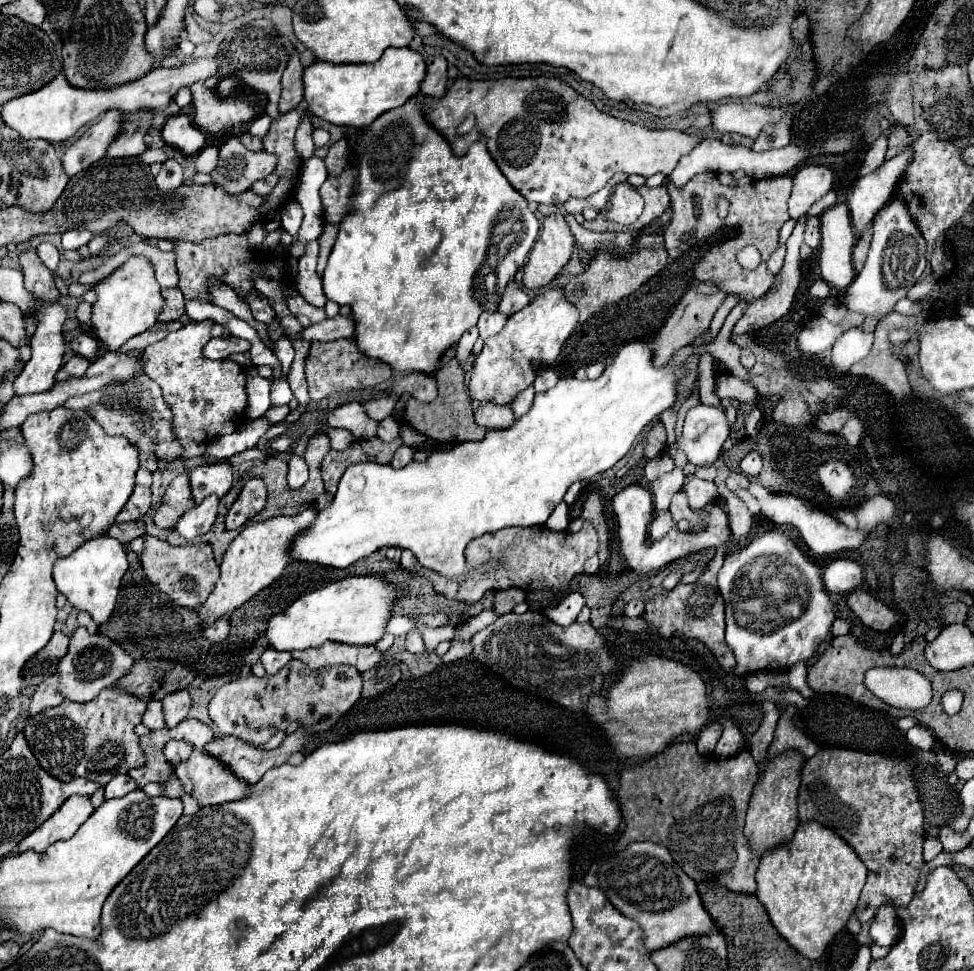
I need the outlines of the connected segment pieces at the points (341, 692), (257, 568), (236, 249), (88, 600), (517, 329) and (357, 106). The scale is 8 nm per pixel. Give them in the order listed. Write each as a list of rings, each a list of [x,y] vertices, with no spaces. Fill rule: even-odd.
[[[292,659],[274,675],[248,675],[224,685],[210,701],[208,713],[224,735],[234,735],[260,747],[274,733],[286,731],[292,721],[298,721],[298,725],[310,733],[330,729],[360,699],[360,693],[362,677],[354,665],[334,665],[312,671],[302,661]]]
[[[310,507],[298,517],[276,517],[270,521],[260,521],[260,523],[244,527],[224,553],[224,559],[220,563],[220,577],[216,581],[214,591],[210,593],[206,603],[198,609],[202,629],[208,619],[232,615],[234,609],[238,609],[242,603],[254,597],[260,589],[268,587],[274,579],[278,579],[284,567],[290,563],[290,557],[286,555],[286,547],[290,547],[290,541],[296,537],[296,533],[302,531],[302,527],[310,525],[314,517],[316,517],[316,509]]]
[[[246,233],[244,235],[220,235],[214,239],[204,239],[202,243],[174,243],[176,251],[176,267],[180,275],[180,291],[184,293],[184,299],[202,299],[208,301],[208,291],[206,291],[206,279],[218,277],[226,285],[230,285],[238,295],[254,291],[252,285],[252,275],[268,275],[278,281],[288,281],[286,279],[286,261],[276,259],[272,255],[264,259],[256,259],[254,251],[248,249],[246,245]]]
[[[100,535],[80,545],[72,555],[60,557],[54,563],[54,583],[74,609],[90,613],[94,623],[102,625],[108,621],[108,617],[114,611],[116,595],[126,569],[128,569],[128,559],[124,545],[108,535]]]
[[[542,289],[542,293],[526,309],[522,309],[522,313],[516,313],[514,317],[508,317],[506,329],[498,337],[490,337],[490,341],[484,343],[482,353],[478,355],[476,363],[470,369],[470,381],[468,381],[470,397],[474,401],[480,401],[480,403],[492,401],[496,405],[508,405],[510,401],[514,401],[514,397],[522,389],[526,389],[534,383],[536,373],[542,365],[550,365],[550,363],[556,361],[556,357],[560,353],[560,347],[570,337],[576,323],[578,323],[578,311],[574,309],[574,305],[570,305],[570,301],[566,301],[564,291],[562,289]]]
[[[388,47],[384,55],[376,63],[346,63],[346,65],[332,65],[326,61],[316,61],[308,69],[304,69],[304,99],[308,103],[308,109],[334,125],[348,125],[348,127],[368,127],[374,119],[378,119],[388,109],[400,107],[408,101],[408,97],[414,97],[420,93],[420,83],[426,77],[426,61],[418,51],[412,51],[410,47]]]

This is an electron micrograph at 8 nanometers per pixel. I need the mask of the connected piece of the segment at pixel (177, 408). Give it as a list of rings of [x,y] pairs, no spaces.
[[[206,319],[206,321],[188,321],[180,331],[170,333],[164,341],[158,341],[154,345],[150,345],[144,353],[142,353],[142,363],[144,363],[144,373],[156,381],[162,391],[164,391],[164,399],[170,405],[172,413],[174,413],[174,431],[178,435],[178,441],[210,441],[214,437],[226,435],[236,431],[236,427],[242,425],[242,421],[246,419],[246,405],[248,405],[248,395],[246,395],[246,371],[242,365],[238,365],[232,359],[220,359],[220,361],[210,361],[202,355],[204,345],[212,339],[212,325],[214,321]]]

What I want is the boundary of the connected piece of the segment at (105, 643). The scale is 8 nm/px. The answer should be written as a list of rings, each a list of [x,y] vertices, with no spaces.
[[[78,627],[74,631],[74,635],[70,637],[68,653],[62,657],[62,661],[58,663],[58,669],[56,669],[56,675],[60,677],[58,693],[62,697],[68,697],[70,701],[86,703],[86,701],[94,699],[102,689],[114,685],[122,675],[126,675],[126,671],[130,671],[132,663],[134,661],[130,659],[130,655],[126,655],[124,649],[118,647],[114,641],[110,641],[108,637],[104,637],[100,633],[90,635],[86,631],[86,627]]]

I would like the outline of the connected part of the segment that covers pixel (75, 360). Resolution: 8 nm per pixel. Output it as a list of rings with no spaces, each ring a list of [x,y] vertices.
[[[74,355],[74,357],[56,373],[56,381],[64,381],[64,379],[68,379],[68,377],[82,377],[82,375],[86,373],[88,365],[90,365],[88,359]]]

